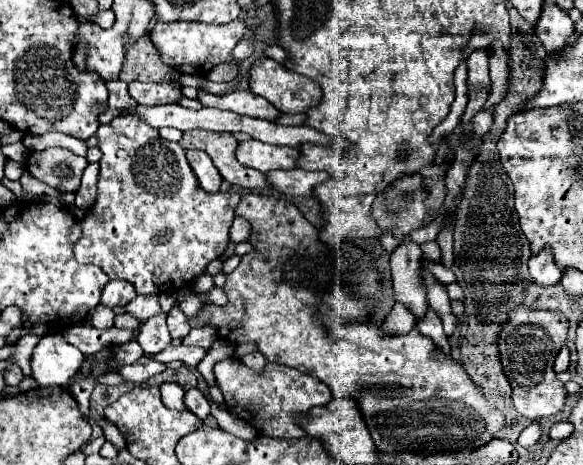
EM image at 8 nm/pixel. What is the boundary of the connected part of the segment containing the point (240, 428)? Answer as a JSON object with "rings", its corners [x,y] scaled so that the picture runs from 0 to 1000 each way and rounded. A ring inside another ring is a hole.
{"rings":[[[322,789],[336,806],[340,815],[338,834],[350,847],[360,869],[360,888],[370,899],[377,920],[393,929],[410,942],[419,946],[432,948],[437,944],[437,938],[443,938],[443,929],[434,920],[425,908],[420,908],[415,899],[403,895],[403,890],[393,886],[391,882],[376,880],[374,873],[365,865],[358,841],[357,826],[340,800],[336,789]],[[343,822],[348,824],[343,828]]]}

